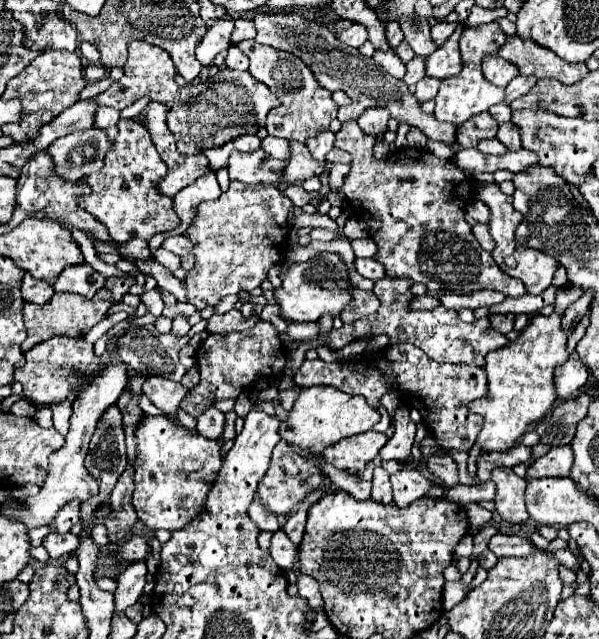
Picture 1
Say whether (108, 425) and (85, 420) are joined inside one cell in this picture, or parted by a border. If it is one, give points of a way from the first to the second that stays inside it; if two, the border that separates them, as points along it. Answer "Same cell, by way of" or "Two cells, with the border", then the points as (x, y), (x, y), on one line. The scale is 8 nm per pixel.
Two cells, with the border (84, 502), (99, 494), (98, 482), (91, 476), (91, 473), (84, 465), (87, 452), (89, 451), (89, 444), (103, 412), (111, 404), (117, 403)

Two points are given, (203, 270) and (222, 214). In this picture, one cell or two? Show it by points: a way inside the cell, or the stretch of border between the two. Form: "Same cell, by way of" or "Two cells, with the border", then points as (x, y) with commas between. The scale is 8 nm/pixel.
Same cell, by way of (210, 242)

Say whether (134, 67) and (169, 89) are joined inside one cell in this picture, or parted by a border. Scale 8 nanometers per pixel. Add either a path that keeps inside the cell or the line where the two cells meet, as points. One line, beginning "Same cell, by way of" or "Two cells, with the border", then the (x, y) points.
Same cell, by way of (155, 71)

